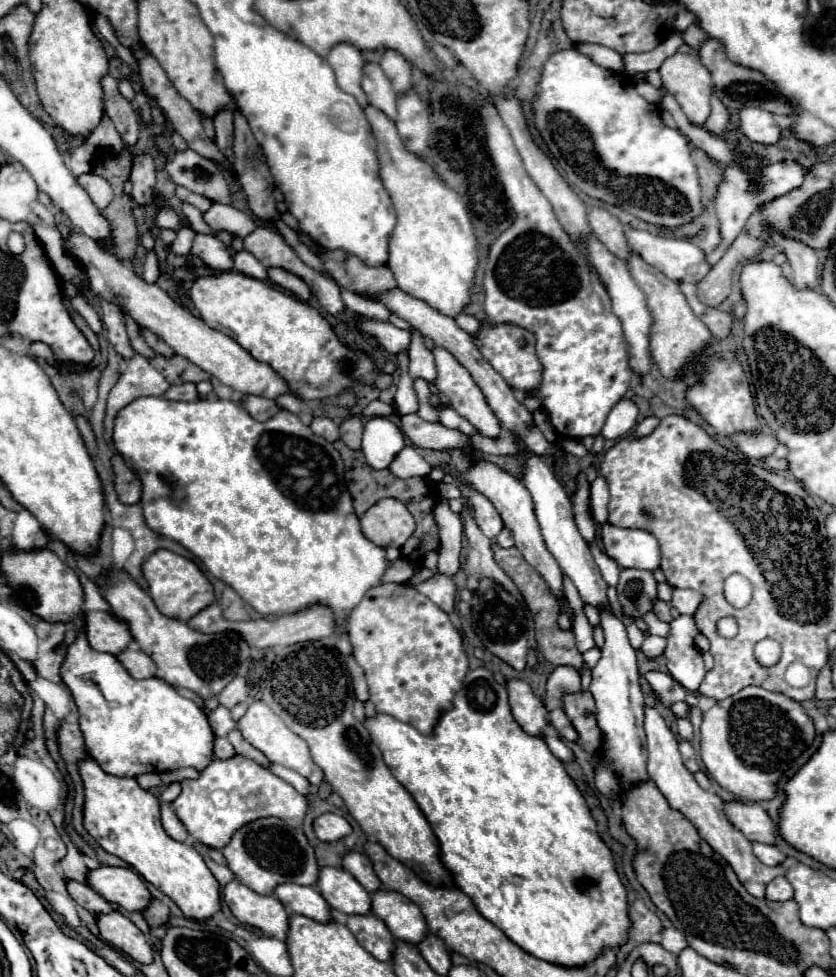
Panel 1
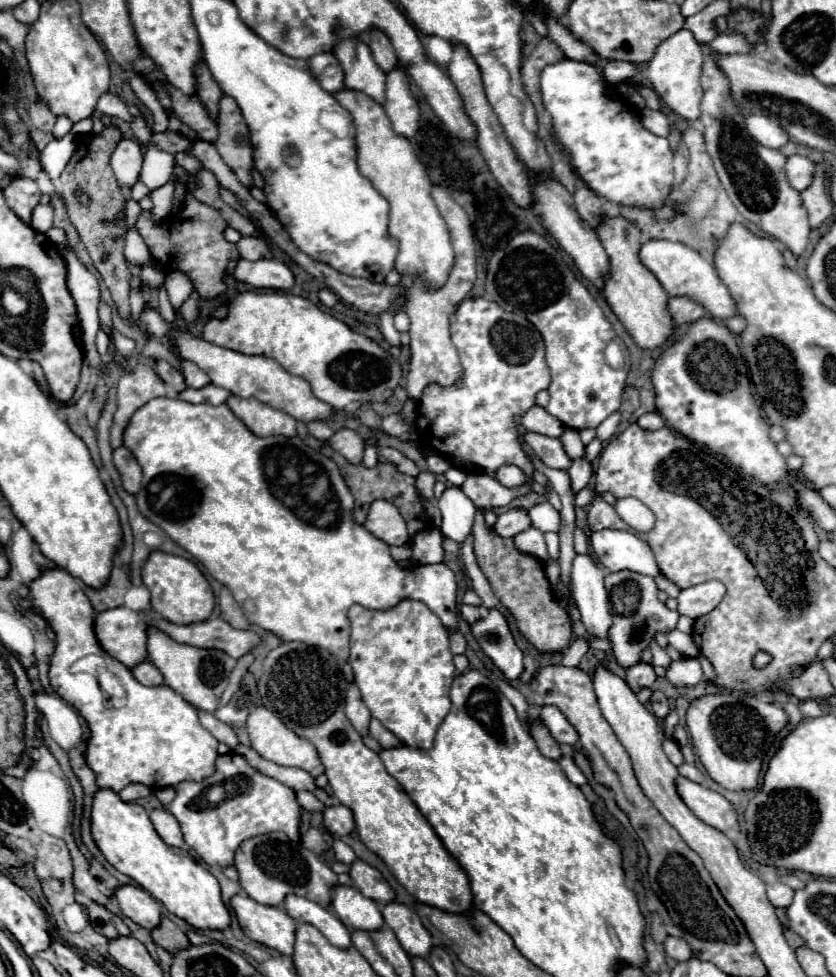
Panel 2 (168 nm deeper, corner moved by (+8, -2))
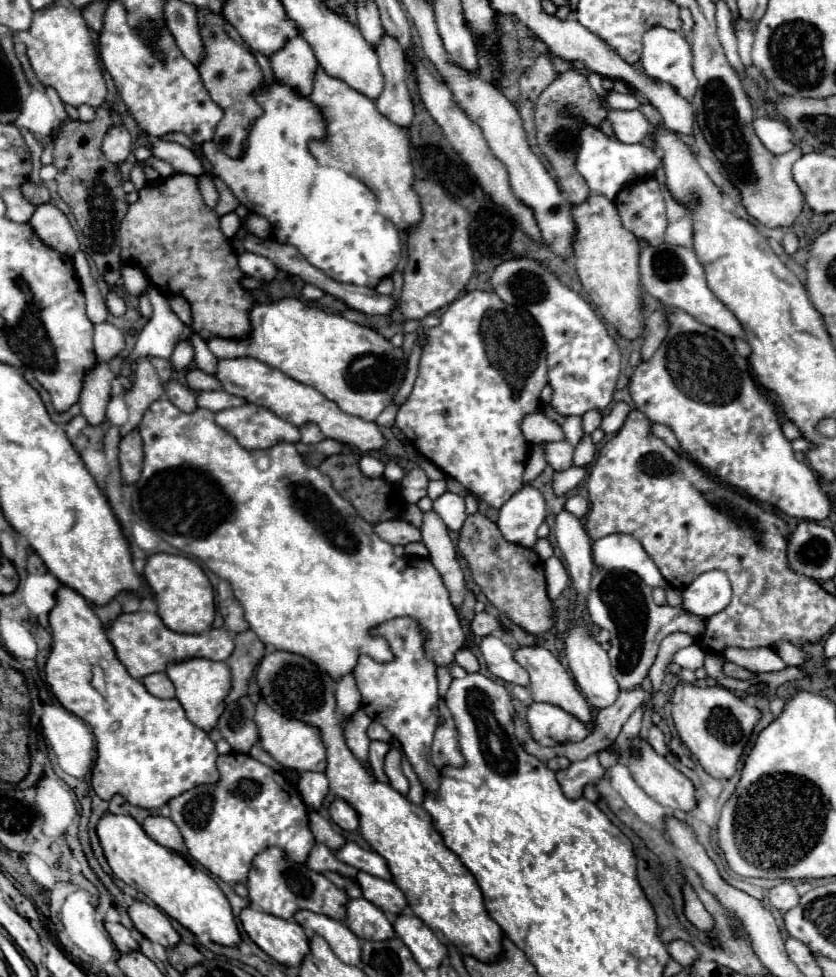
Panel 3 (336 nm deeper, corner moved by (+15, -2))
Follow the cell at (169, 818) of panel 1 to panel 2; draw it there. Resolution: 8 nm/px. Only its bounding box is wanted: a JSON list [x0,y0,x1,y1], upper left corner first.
[150,808,184,848]

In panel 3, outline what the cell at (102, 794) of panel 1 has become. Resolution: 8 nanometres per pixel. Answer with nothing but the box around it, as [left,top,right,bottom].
[97,812,241,946]

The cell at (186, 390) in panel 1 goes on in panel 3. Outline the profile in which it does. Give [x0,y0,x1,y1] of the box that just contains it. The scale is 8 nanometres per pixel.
[197,390,245,412]

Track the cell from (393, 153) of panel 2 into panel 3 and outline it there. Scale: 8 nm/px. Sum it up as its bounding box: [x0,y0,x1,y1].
[309,68,421,232]

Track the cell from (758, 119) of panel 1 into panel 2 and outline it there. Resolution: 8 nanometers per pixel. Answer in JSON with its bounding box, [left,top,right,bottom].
[746,114,790,148]

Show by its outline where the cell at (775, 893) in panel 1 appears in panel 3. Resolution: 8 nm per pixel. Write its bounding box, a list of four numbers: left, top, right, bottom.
[767,882,799,912]

